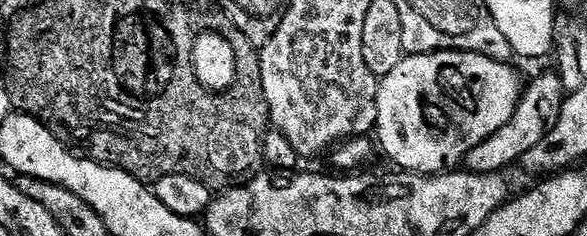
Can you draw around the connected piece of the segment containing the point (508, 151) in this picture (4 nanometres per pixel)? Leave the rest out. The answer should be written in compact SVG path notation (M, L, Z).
M558 72L539 73L532 81L526 82L523 96L519 99L519 106L515 108L511 121L505 123L489 139L485 139L473 151L469 151L465 162L465 169L468 173L503 173L511 164L522 162L523 157L537 143L541 143L547 137L555 121L560 118L561 107L565 100L565 90L559 79Z

